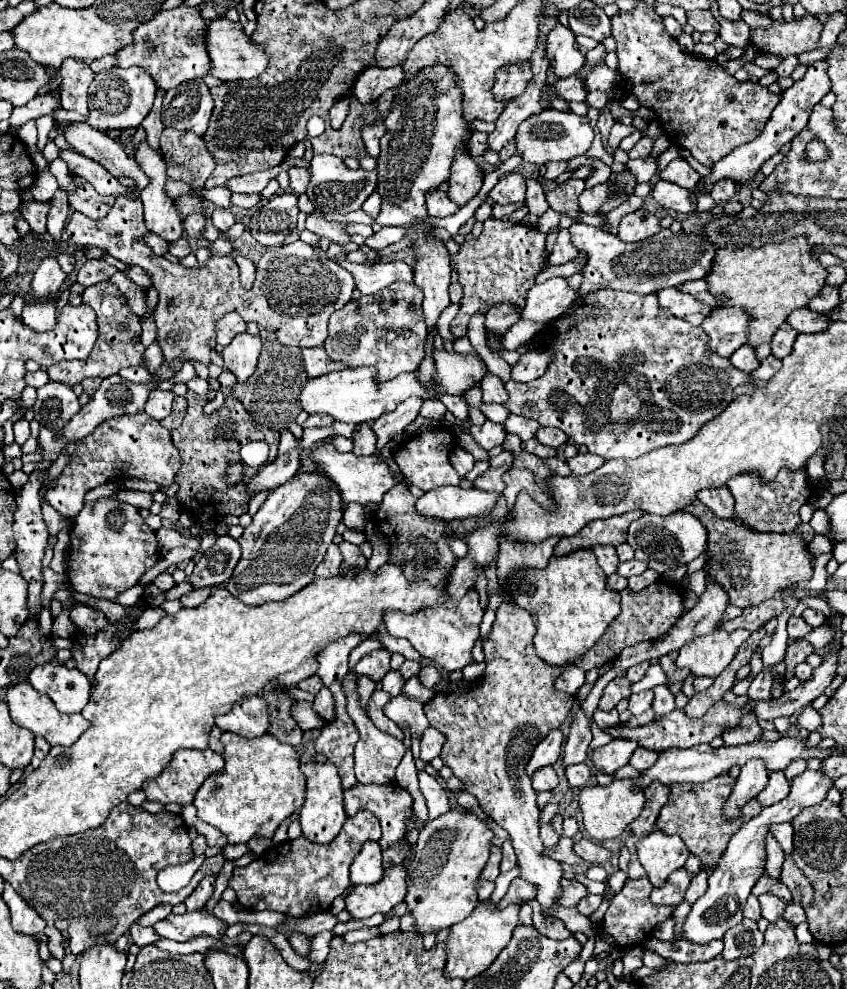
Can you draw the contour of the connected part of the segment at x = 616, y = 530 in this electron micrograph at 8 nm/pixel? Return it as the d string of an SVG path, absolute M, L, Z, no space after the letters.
M631 511L625 515L615 515L609 519L597 519L593 523L587 523L579 531L579 535L563 537L555 547L555 555L567 555L577 549L591 549L597 543L601 543L601 545L625 543L629 523L633 519L639 519L641 515L643 515L643 511Z

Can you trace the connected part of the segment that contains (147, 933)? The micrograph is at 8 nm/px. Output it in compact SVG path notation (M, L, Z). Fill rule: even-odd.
M135 923L135 925L131 927L129 935L131 935L133 943L135 943L135 945L139 945L139 947L145 947L145 945L153 945L153 943L157 943L157 941L161 939L159 935L155 935L155 931L153 931L153 929L141 927L139 923Z

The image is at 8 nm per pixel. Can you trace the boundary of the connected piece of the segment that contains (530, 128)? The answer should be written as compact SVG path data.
M549 109L539 115L525 119L517 131L517 151L525 161L545 165L547 161L567 161L577 155L585 155L595 137L593 127L589 125L587 115L575 115L573 111Z

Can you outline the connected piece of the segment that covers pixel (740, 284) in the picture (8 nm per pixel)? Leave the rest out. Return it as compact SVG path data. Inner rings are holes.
M793 237L781 243L769 243L763 247L735 247L727 245L717 249L717 263L709 273L709 291L727 297L727 307L737 305L749 311L749 343L753 347L767 343L769 337L787 321L791 311L807 307L813 297L825 287L829 271L819 263L815 245L805 237Z

